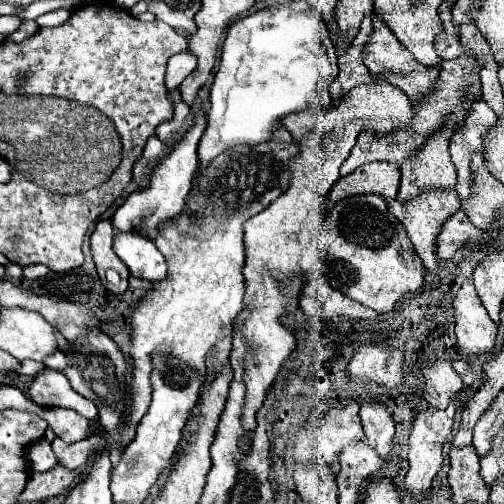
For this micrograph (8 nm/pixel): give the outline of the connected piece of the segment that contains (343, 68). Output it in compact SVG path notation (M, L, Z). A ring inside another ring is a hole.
M376 12L364 16L360 32L356 34L356 40L352 42L352 46L340 54L338 58L338 66L340 66L340 74L336 76L336 80L330 84L330 96L334 106L340 104L340 100L356 86L360 84L372 84L376 78L370 74L368 66L364 64L364 54L366 54L366 44L372 38L374 32L374 16L378 16Z

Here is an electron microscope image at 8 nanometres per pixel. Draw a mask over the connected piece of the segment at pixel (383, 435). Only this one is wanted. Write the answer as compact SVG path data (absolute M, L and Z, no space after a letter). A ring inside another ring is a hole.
M362 396L360 420L362 420L368 444L386 462L392 452L392 438L394 438L394 426L396 426L392 420L392 414L386 410L384 404L378 404L368 396Z

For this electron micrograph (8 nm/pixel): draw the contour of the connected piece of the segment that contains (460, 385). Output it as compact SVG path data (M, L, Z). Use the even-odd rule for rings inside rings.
M438 358L424 370L426 386L424 386L424 400L438 410L446 410L448 404L458 402L460 394L464 392L464 382L452 368L452 364L444 358Z

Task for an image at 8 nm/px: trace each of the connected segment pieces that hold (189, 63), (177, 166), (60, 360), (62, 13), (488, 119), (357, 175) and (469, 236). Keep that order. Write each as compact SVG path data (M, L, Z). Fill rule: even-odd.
M190 52L174 54L168 60L168 70L166 70L166 86L168 86L168 90L176 90L192 68L196 68L196 58Z
M202 114L196 116L196 124L188 130L188 134L174 146L174 150L154 168L152 172L152 180L150 186L134 192L126 198L126 202L116 210L116 214L112 216L112 226L116 232L138 232L138 234L146 234L148 240L154 240L156 234L160 232L160 228L164 226L164 222L170 222L172 218L176 218L186 204L186 198L190 194L192 188L192 178L194 172L198 168L198 156L196 156L196 146L198 140L204 132L206 120Z
M58 350L56 354L48 356L48 358L44 360L44 364L50 366L50 368L56 368L56 370L64 370L64 368L66 368L66 354Z
M60 8L60 10L54 10L54 12L48 12L48 14L38 16L36 18L36 24L38 26L60 26L60 24L64 24L68 20L68 16L70 16L70 10Z
M482 100L472 104L466 120L462 122L460 130L452 136L452 162L458 172L458 184L456 192L460 200L472 198L472 170L470 170L470 154L482 154L484 156L484 134L496 126L498 116L490 106L486 106Z
M370 162L356 168L352 174L342 176L330 190L330 204L348 196L376 194L382 198L396 198L400 186L400 168L390 162Z
M458 210L452 218L446 220L442 232L438 234L436 240L438 258L452 260L462 248L470 244L478 246L478 262L480 262L484 258L482 248L488 248L488 236L480 228L472 226L472 222L468 222L468 216L462 210Z

